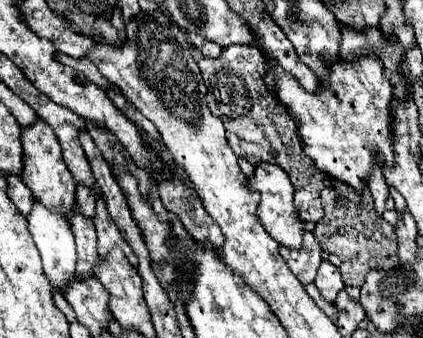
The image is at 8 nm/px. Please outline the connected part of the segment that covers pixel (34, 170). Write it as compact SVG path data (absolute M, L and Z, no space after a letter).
M38 117L34 121L34 125L30 125L28 129L22 129L22 149L24 149L22 151L22 155L24 155L22 179L30 187L32 195L36 199L40 199L48 209L68 215L72 211L72 207L76 205L76 199L74 199L76 181L62 159L60 143L58 143L52 127L48 127L48 123L44 123L44 119Z

